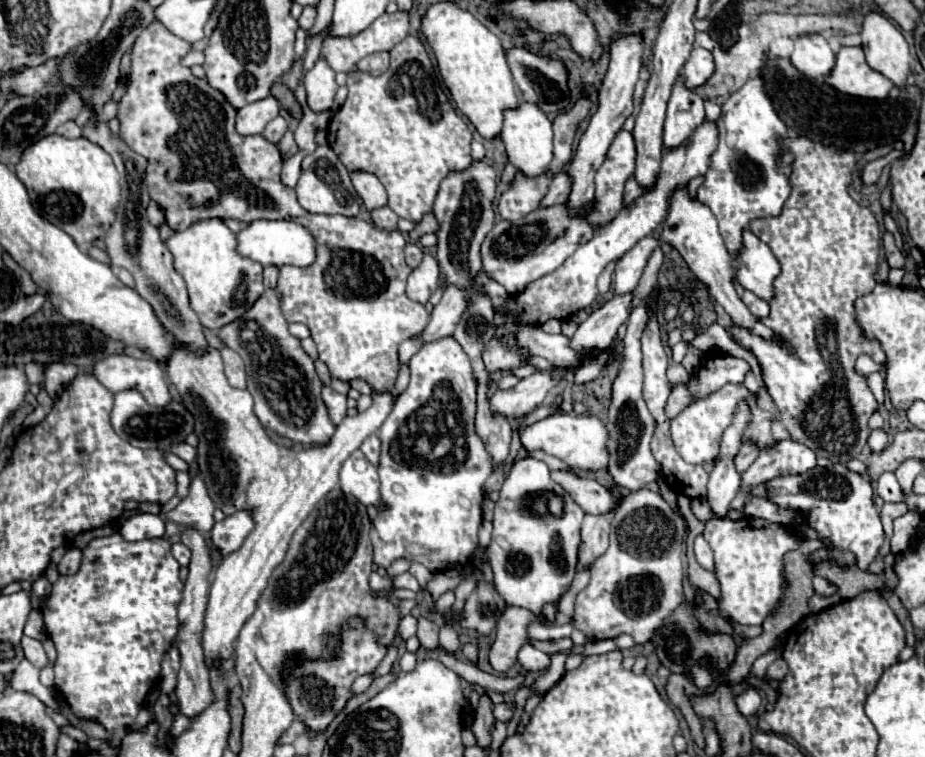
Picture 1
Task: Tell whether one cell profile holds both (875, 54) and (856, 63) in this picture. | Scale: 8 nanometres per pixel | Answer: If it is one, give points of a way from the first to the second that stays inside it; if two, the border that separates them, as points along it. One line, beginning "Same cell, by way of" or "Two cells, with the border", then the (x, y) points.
Two cells, with the border (861, 45), (868, 64), (874, 70), (889, 78), (896, 88)

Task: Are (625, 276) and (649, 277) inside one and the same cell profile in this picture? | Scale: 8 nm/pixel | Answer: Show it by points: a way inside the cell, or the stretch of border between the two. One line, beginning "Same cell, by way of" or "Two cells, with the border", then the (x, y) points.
Two cells, with the border (634, 291), (635, 287), (639, 284), (638, 282), (648, 264), (648, 260), (650, 260), (652, 252), (654, 252), (654, 249), (659, 244)

